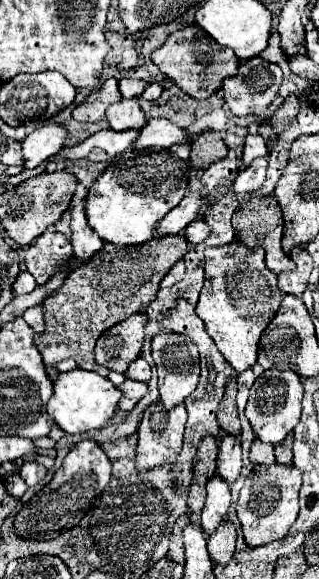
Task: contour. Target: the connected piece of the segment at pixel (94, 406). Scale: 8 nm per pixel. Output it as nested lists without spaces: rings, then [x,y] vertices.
[[[72,369],[68,373],[60,373],[54,381],[54,395],[48,401],[48,415],[66,433],[86,433],[104,427],[114,417],[120,397],[122,391],[114,387],[108,377],[102,377],[96,371]]]

